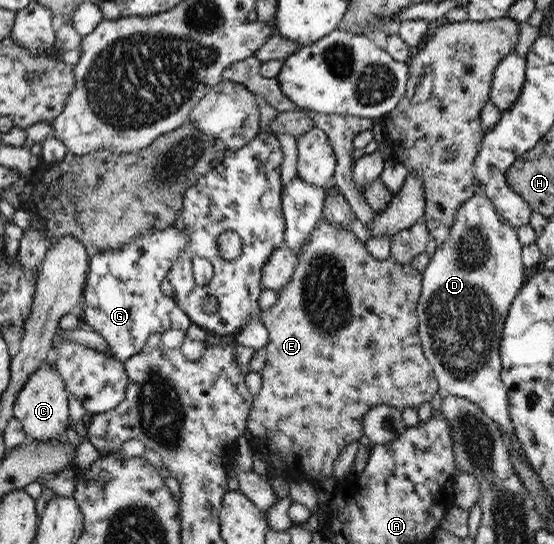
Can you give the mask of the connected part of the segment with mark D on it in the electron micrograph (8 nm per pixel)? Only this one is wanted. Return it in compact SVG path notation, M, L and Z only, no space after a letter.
M475 193L459 206L451 237L437 247L427 267L422 271L423 281L420 300L417 302L418 335L427 362L432 366L435 378L444 395L469 399L501 428L505 439L511 441L513 451L528 462L526 452L519 443L514 422L510 418L509 389L501 383L500 344L503 323L509 318L510 307L521 293L525 283L525 267L522 262L522 242L518 230L511 226L494 200L485 194Z

